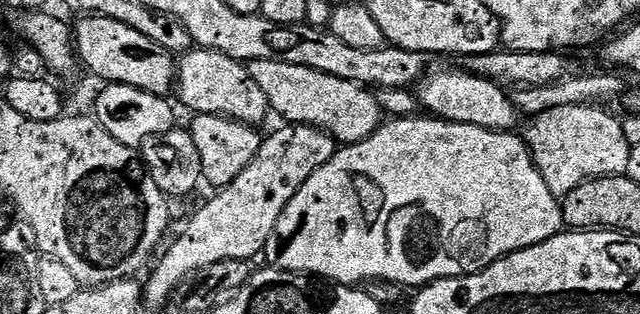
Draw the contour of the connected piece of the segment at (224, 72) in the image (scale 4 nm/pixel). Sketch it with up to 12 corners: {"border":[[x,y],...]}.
{"border":[[195,48],[176,66],[194,114],[258,128],[271,113],[249,69]]}

